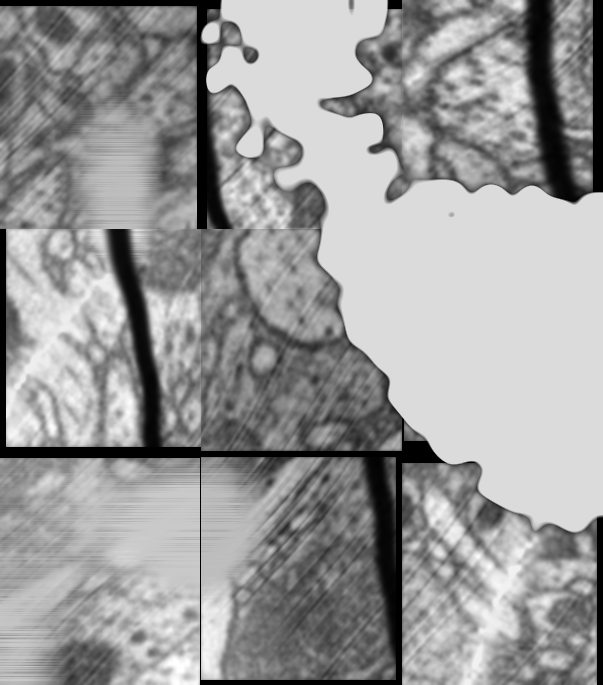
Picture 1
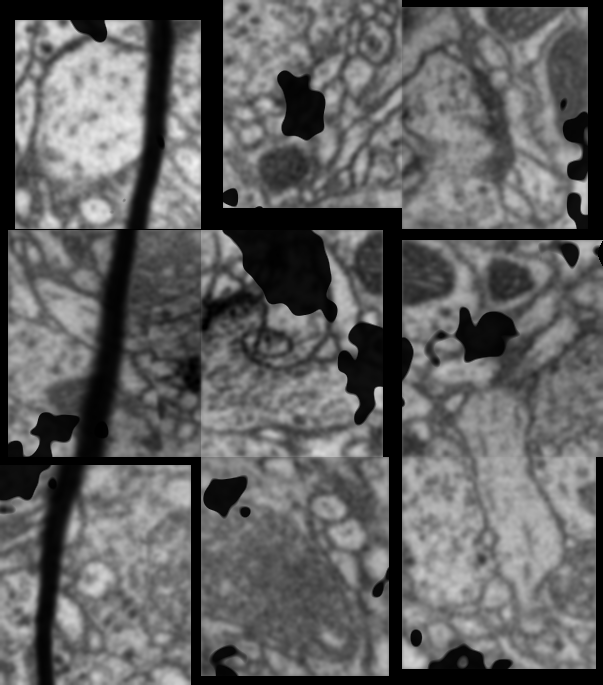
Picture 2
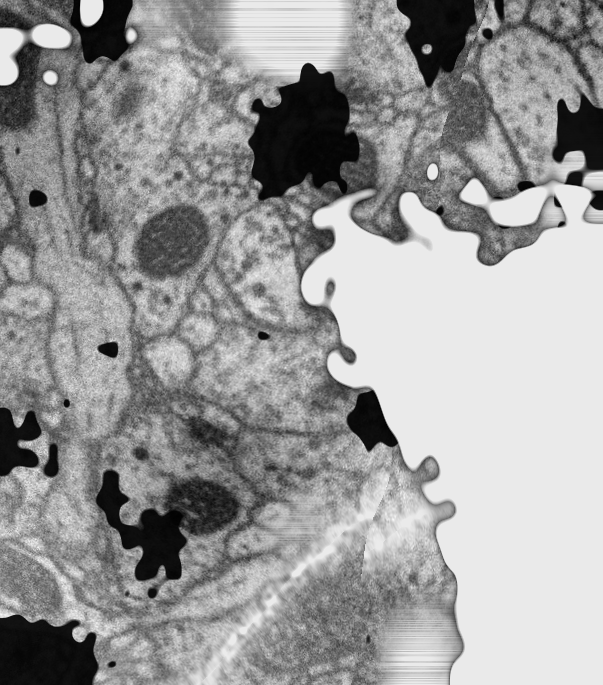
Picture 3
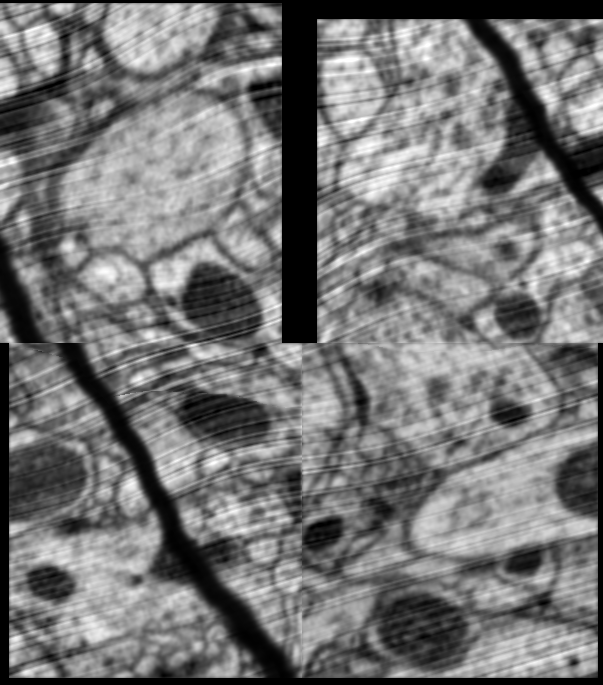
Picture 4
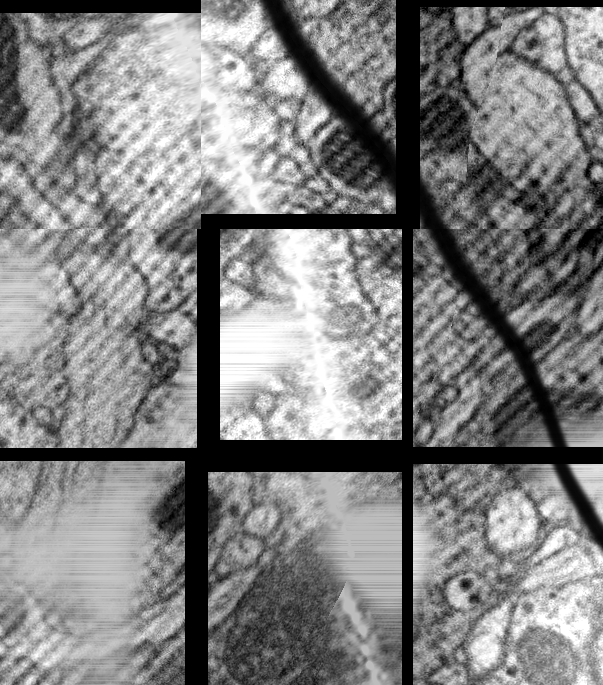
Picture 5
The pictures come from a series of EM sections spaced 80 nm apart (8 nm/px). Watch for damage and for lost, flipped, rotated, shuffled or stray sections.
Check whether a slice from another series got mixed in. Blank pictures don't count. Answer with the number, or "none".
4

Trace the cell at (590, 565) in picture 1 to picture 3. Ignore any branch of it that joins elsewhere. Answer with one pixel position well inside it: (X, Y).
(168, 232)

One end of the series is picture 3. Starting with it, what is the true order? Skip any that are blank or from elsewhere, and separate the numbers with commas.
3, 5, 2, 1

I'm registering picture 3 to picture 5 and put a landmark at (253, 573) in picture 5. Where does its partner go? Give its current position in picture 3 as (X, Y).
(272, 562)

